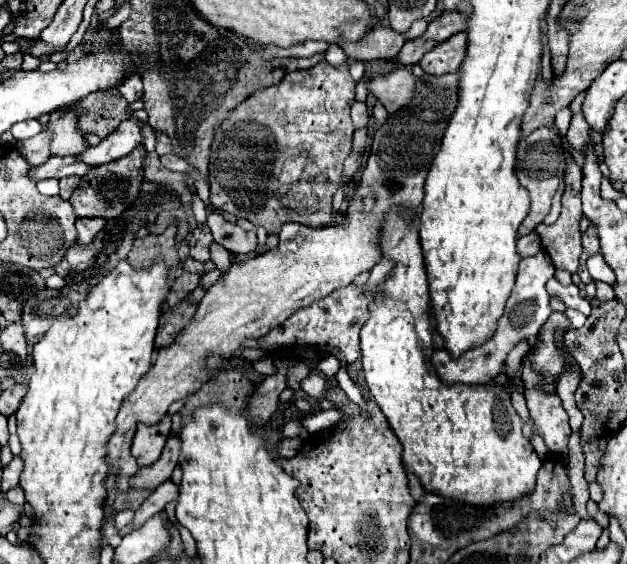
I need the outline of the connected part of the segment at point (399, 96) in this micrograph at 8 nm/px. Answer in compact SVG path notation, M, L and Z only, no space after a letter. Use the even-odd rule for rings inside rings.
M398 66L394 70L398 70L398 72L390 72L390 74L378 76L378 78L370 76L370 80L366 82L368 90L374 92L378 102L382 102L390 114L406 108L406 104L410 104L414 92L416 92L414 74L404 66Z

